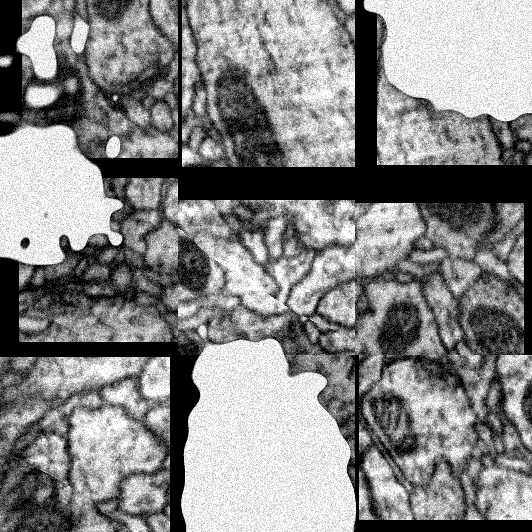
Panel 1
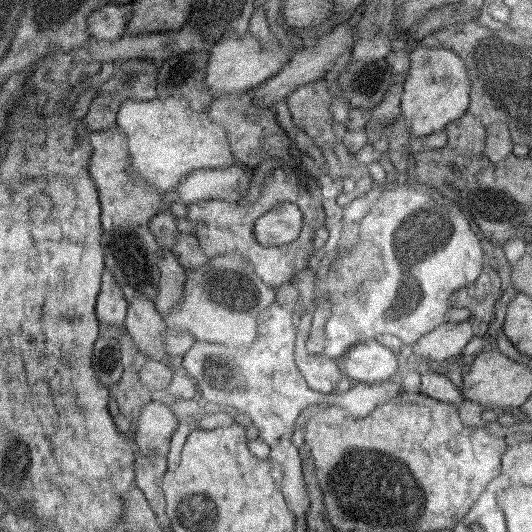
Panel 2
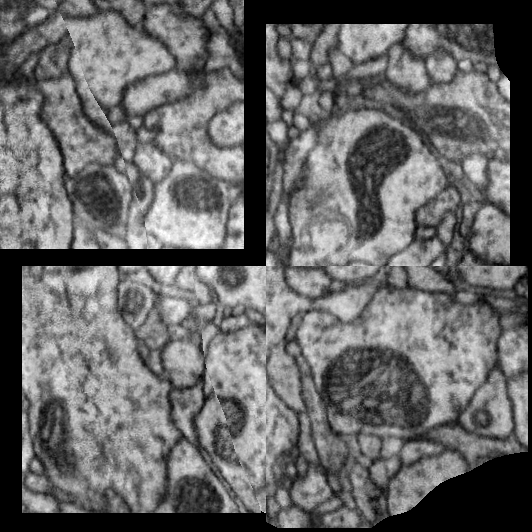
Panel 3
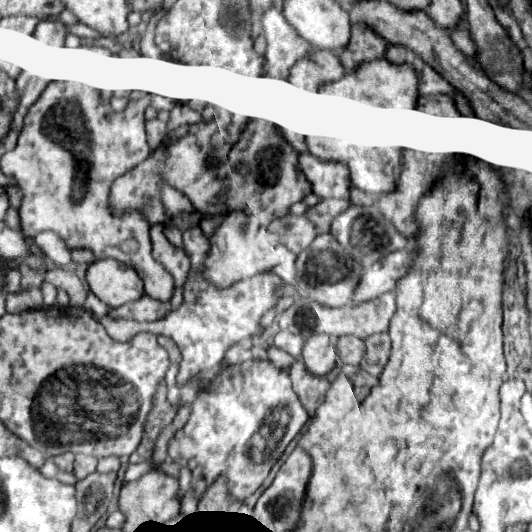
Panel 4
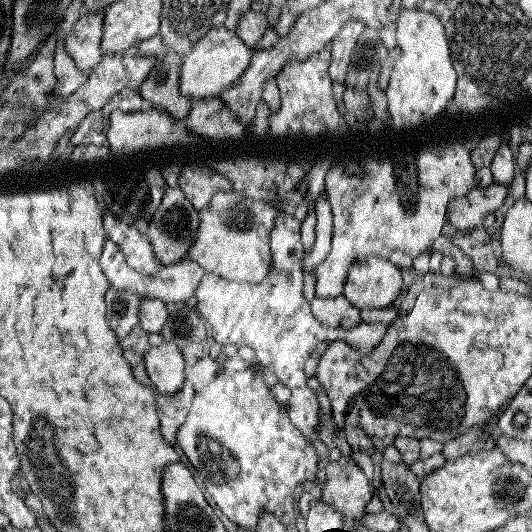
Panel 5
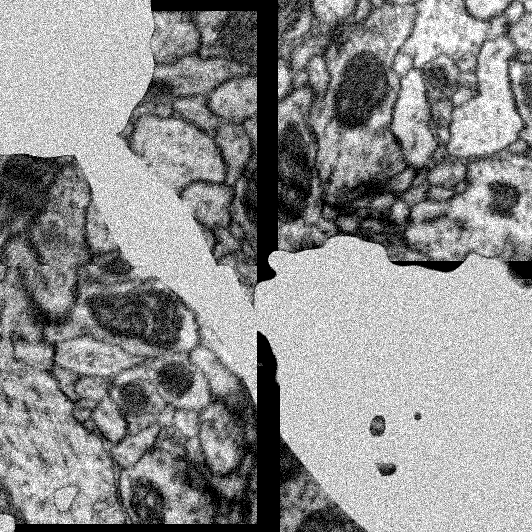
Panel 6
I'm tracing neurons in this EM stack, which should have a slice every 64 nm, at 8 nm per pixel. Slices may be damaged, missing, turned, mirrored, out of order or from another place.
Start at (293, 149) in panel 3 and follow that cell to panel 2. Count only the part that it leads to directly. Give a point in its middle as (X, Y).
(358, 210)

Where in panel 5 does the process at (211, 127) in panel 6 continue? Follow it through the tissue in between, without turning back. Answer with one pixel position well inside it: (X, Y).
(161, 90)

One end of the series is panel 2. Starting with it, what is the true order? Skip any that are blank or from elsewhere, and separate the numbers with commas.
2, 3, 5, 4, 1, 6

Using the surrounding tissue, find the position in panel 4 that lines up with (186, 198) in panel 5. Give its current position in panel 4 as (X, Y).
(313, 244)

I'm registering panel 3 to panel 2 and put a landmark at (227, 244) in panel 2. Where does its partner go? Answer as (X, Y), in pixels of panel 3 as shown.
(184, 149)

